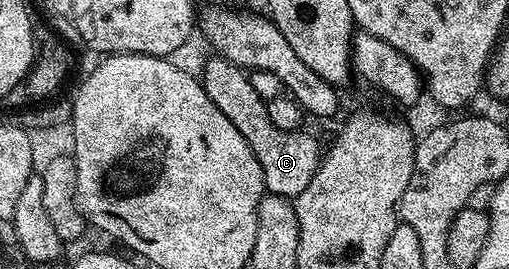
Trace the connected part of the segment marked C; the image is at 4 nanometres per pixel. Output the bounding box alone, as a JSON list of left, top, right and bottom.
[199,53,323,197]

